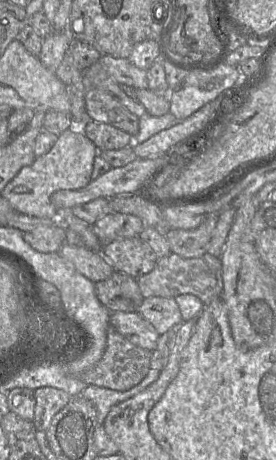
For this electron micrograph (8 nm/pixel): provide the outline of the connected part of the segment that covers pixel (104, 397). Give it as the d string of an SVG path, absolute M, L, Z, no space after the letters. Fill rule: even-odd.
M150 369L147 376L138 385L122 392L89 385L81 392L79 396L91 401L95 405L97 410L98 425L102 425L113 406L126 401L145 390L158 379L159 375L159 371Z

